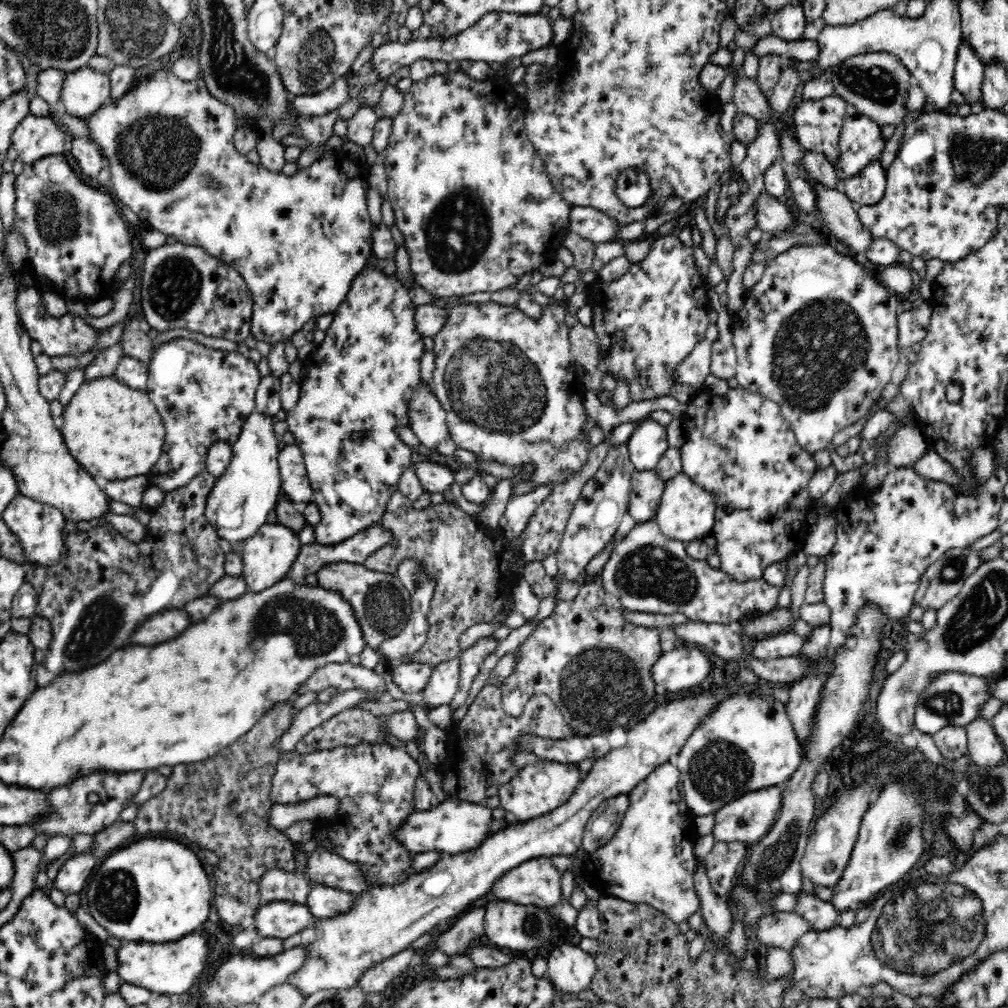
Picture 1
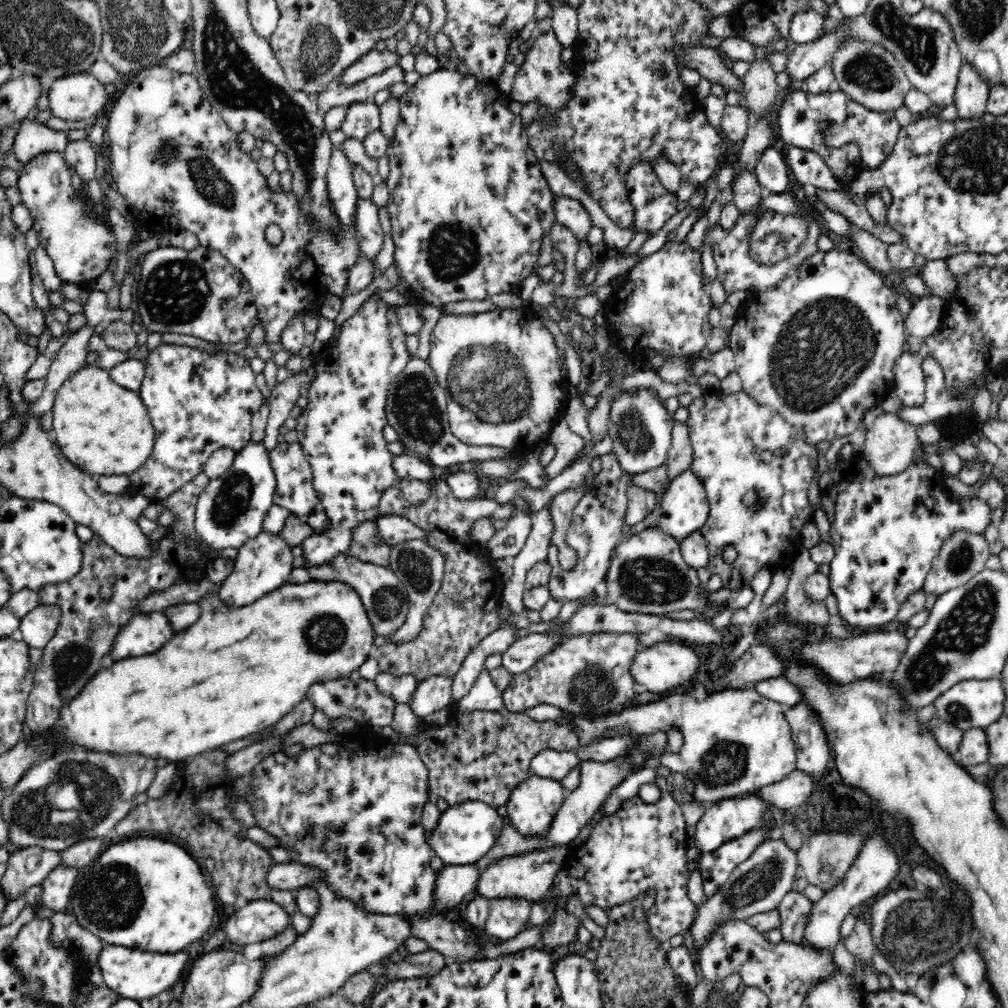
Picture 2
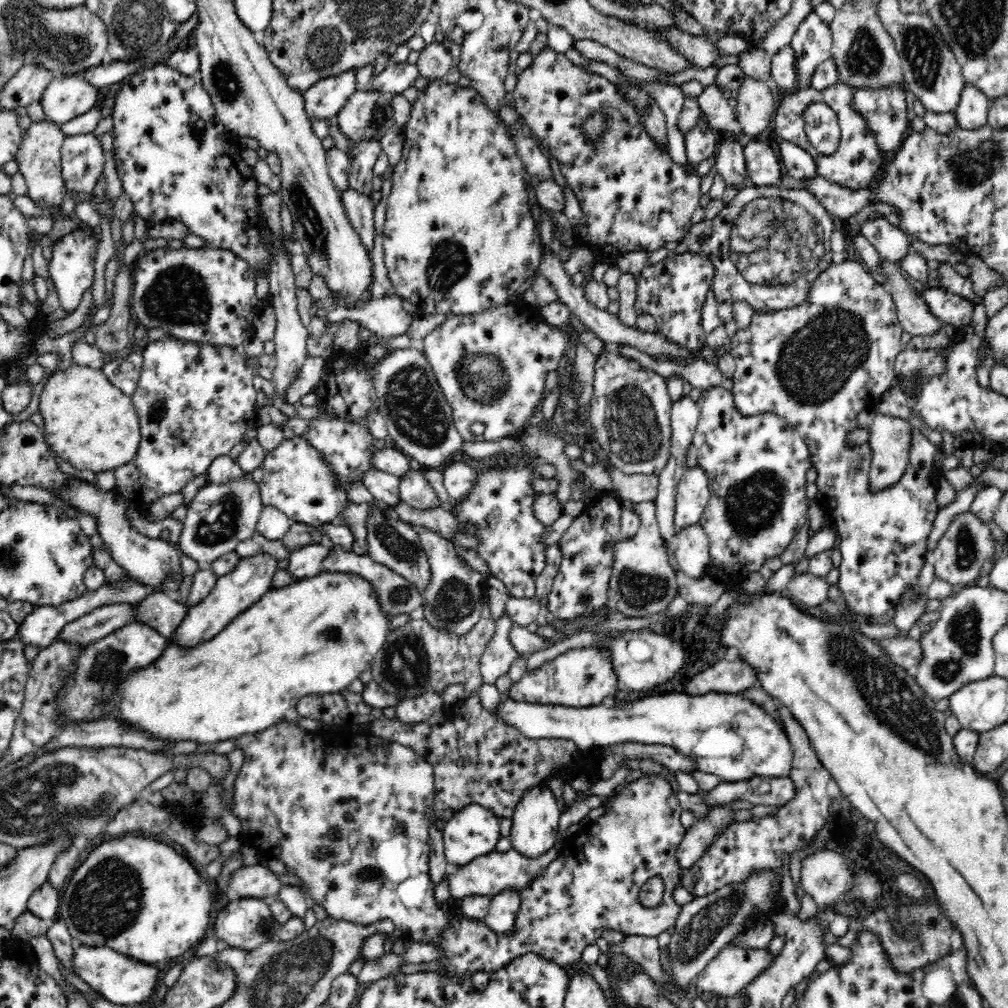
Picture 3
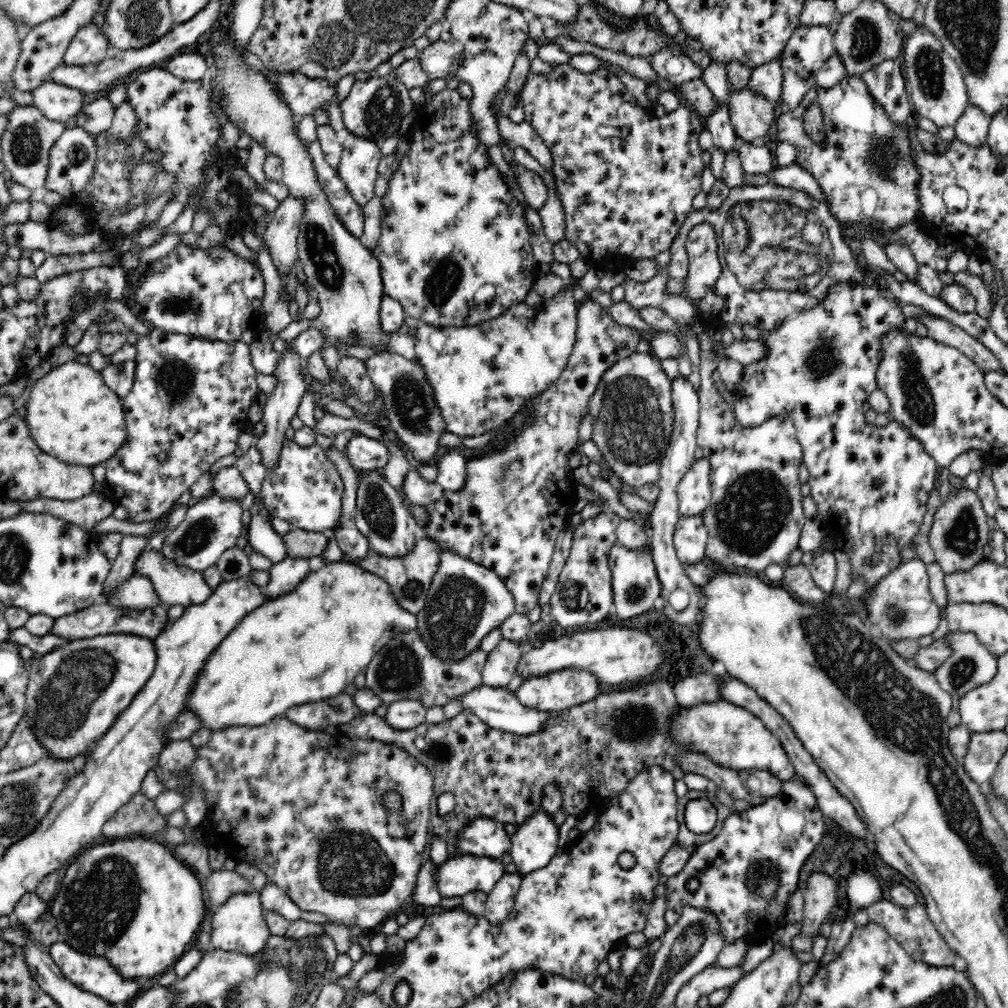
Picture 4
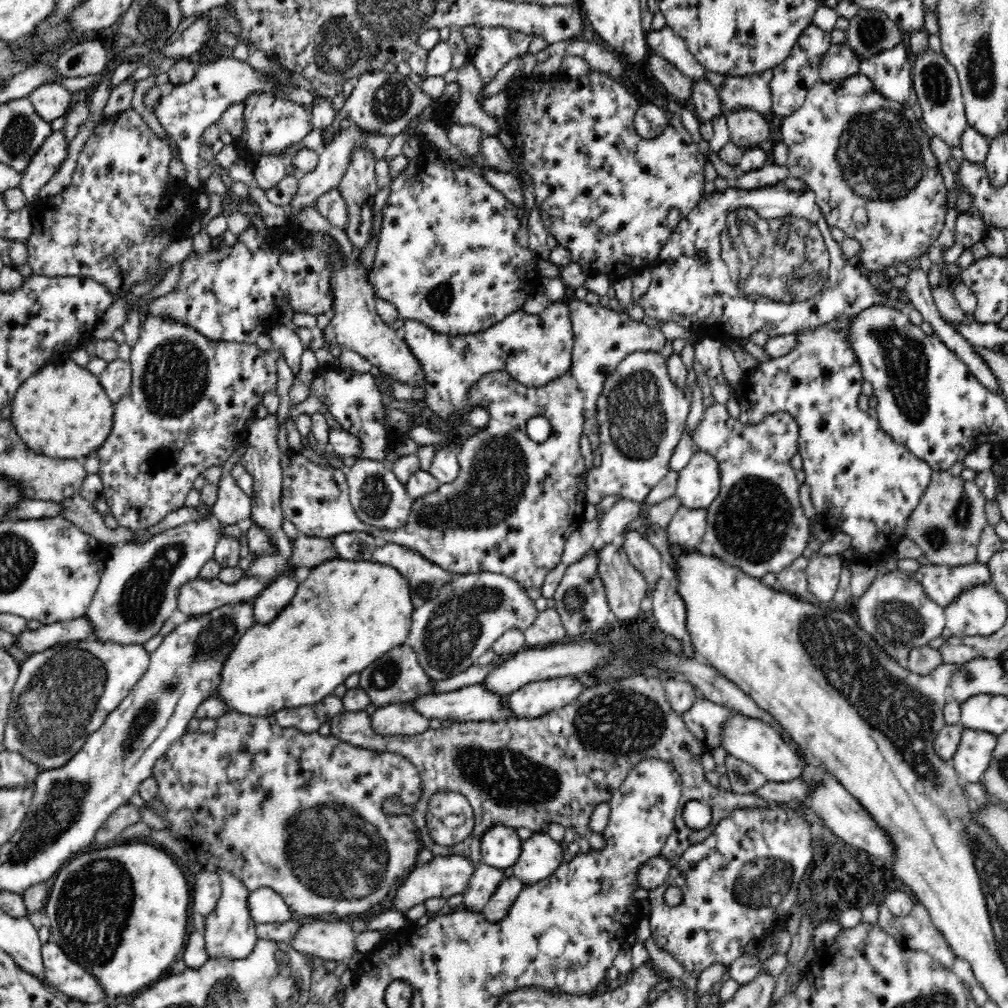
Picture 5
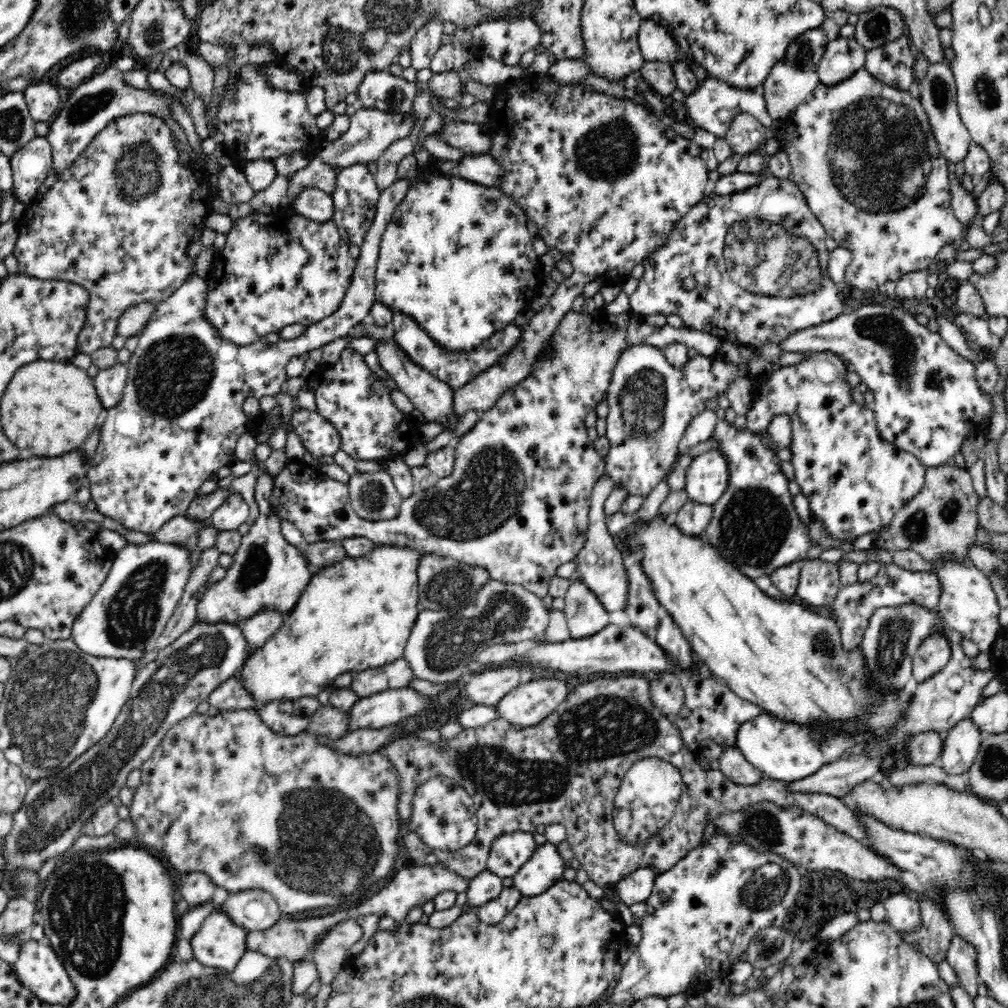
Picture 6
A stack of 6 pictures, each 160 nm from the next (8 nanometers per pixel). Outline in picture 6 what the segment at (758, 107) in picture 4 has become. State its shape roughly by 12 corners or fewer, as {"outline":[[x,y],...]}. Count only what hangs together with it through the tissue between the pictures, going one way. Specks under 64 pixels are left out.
{"outline":[[740,112],[725,139],[732,152],[758,151],[770,135],[756,117]]}

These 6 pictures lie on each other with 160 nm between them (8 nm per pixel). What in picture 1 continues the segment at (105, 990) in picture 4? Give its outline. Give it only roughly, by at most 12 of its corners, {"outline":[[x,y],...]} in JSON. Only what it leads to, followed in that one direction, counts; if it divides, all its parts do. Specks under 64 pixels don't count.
{"outline":[[202,931],[164,944],[123,942],[122,984],[179,995],[208,966]]}

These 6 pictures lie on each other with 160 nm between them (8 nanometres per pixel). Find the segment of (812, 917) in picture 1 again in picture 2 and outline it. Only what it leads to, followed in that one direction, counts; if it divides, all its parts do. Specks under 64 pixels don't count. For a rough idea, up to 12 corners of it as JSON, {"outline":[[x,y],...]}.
{"outline":[[792,890],[777,908],[782,940],[800,943],[813,903]]}

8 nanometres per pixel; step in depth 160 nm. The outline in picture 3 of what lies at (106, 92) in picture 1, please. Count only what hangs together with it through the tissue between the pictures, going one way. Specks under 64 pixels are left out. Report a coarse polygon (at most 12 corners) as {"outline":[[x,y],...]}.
{"outline":[[77,75],[42,92],[44,115],[58,125],[96,106],[98,89]]}

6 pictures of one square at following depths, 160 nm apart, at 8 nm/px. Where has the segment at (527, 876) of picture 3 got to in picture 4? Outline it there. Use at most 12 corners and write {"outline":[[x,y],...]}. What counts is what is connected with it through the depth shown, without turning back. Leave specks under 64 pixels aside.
{"outline":[[456,854],[437,866],[438,892],[489,893],[506,872],[499,859]]}

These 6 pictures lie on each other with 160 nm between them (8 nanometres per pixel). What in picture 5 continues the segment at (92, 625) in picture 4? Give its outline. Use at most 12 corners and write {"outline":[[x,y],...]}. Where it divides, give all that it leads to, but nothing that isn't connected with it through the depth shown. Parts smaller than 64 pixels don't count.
{"outline":[[86,617],[16,635],[27,654],[71,641],[90,640]]}

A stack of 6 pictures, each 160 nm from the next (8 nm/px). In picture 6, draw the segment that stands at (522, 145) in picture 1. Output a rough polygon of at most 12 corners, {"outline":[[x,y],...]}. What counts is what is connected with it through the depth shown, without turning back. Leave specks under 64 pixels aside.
{"outline":[[432,175],[382,234],[375,300],[469,353],[540,284],[524,211]]}

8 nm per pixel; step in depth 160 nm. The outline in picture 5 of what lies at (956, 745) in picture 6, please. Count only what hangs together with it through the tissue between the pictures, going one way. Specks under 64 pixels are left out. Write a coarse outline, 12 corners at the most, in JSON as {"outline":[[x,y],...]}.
{"outline":[[962,727],[950,758],[959,780],[980,783],[996,735]]}

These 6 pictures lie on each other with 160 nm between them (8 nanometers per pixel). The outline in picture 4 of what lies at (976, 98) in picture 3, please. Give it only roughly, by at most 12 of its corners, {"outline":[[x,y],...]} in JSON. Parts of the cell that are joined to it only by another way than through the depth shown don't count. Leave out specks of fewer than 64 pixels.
{"outline":[[969,104],[954,126],[972,147],[987,143],[990,121]]}

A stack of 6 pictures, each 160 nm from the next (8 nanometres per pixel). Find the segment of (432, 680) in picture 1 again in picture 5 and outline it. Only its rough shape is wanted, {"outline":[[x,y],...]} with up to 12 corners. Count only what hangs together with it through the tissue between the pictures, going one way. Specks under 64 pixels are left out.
{"outline":[[402,703],[378,707],[370,727],[382,736],[431,729],[424,715]]}

